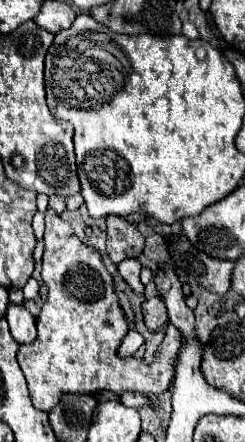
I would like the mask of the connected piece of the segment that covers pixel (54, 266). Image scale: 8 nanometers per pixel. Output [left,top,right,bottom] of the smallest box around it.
[17,211,179,411]

